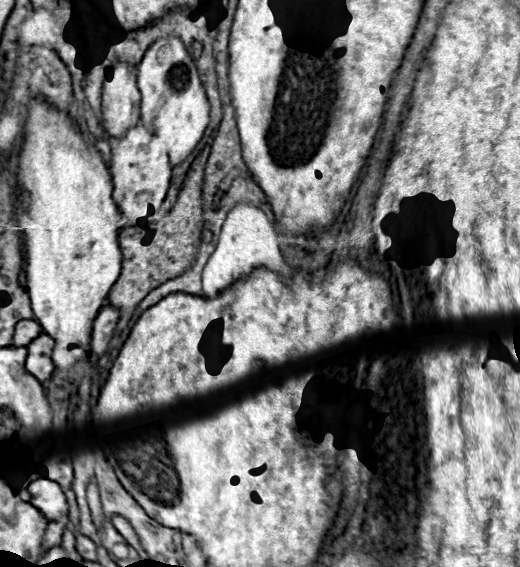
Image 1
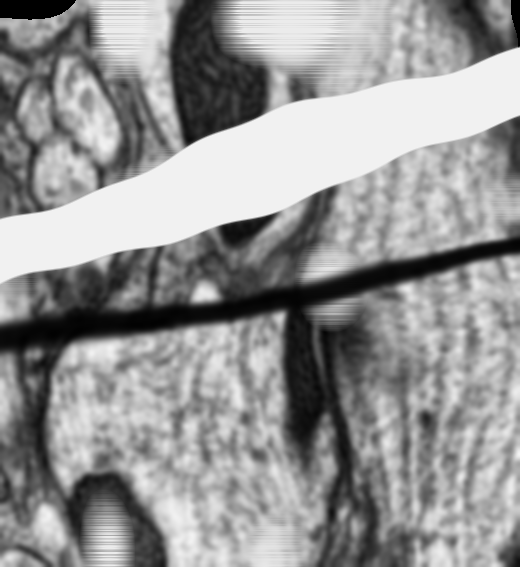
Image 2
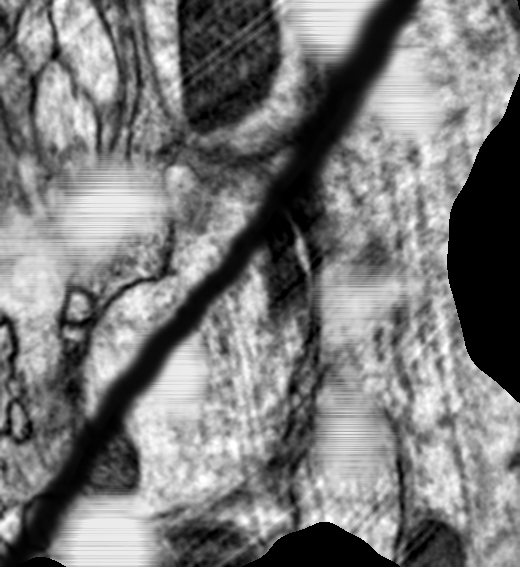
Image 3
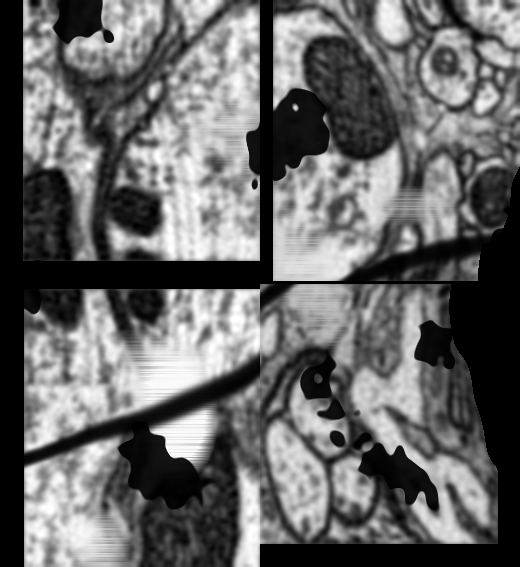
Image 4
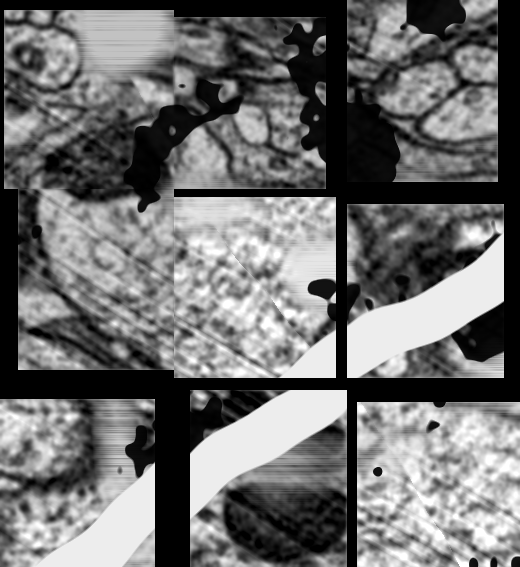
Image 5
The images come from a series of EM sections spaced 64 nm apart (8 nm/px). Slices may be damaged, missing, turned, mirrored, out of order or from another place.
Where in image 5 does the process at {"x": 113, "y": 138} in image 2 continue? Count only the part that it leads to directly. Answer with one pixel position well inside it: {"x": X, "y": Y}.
{"x": 471, "y": 113}

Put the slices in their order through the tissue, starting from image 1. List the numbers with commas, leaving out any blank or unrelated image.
1, 2, 3, 4, 5

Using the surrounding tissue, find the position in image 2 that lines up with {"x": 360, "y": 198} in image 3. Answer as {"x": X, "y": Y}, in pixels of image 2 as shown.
{"x": 399, "y": 295}

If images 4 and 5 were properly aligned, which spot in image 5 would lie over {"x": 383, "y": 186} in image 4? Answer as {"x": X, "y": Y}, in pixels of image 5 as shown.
{"x": 157, "y": 97}

